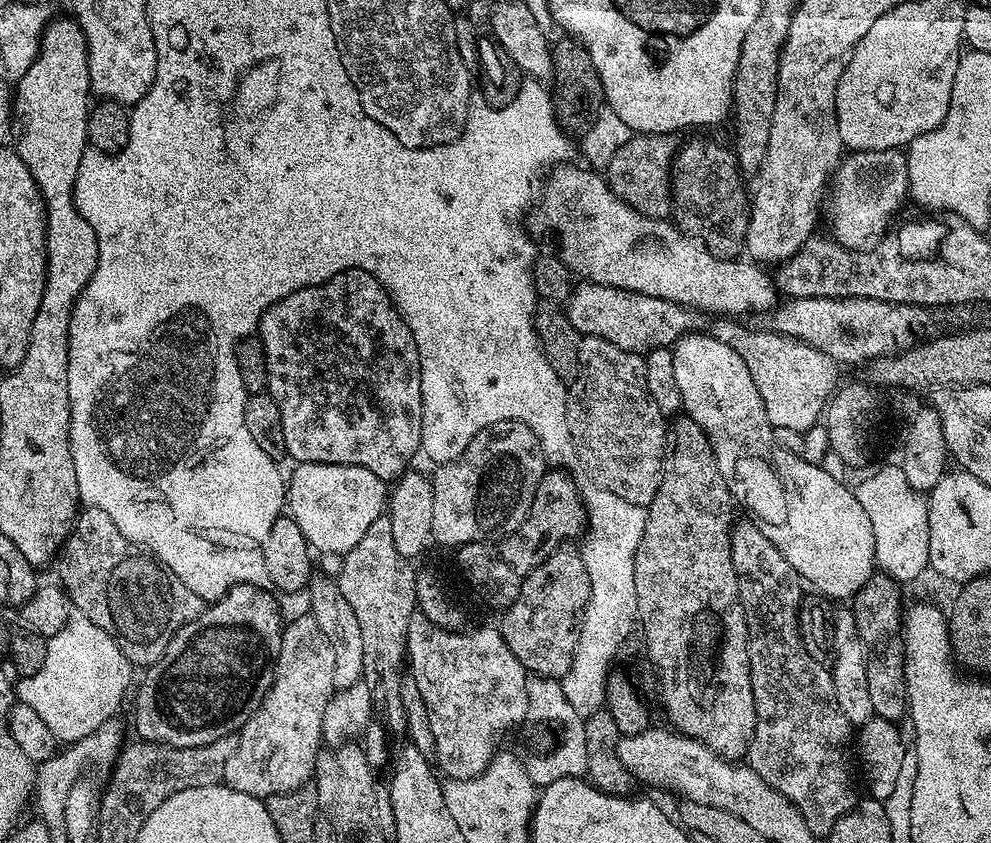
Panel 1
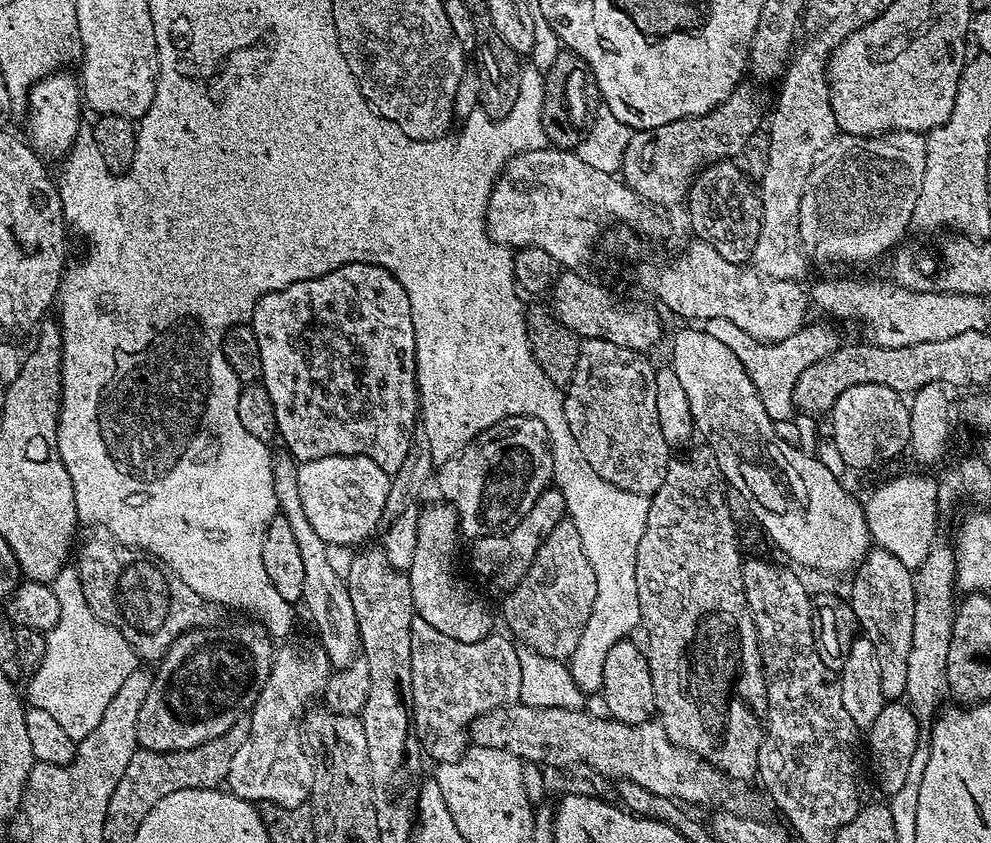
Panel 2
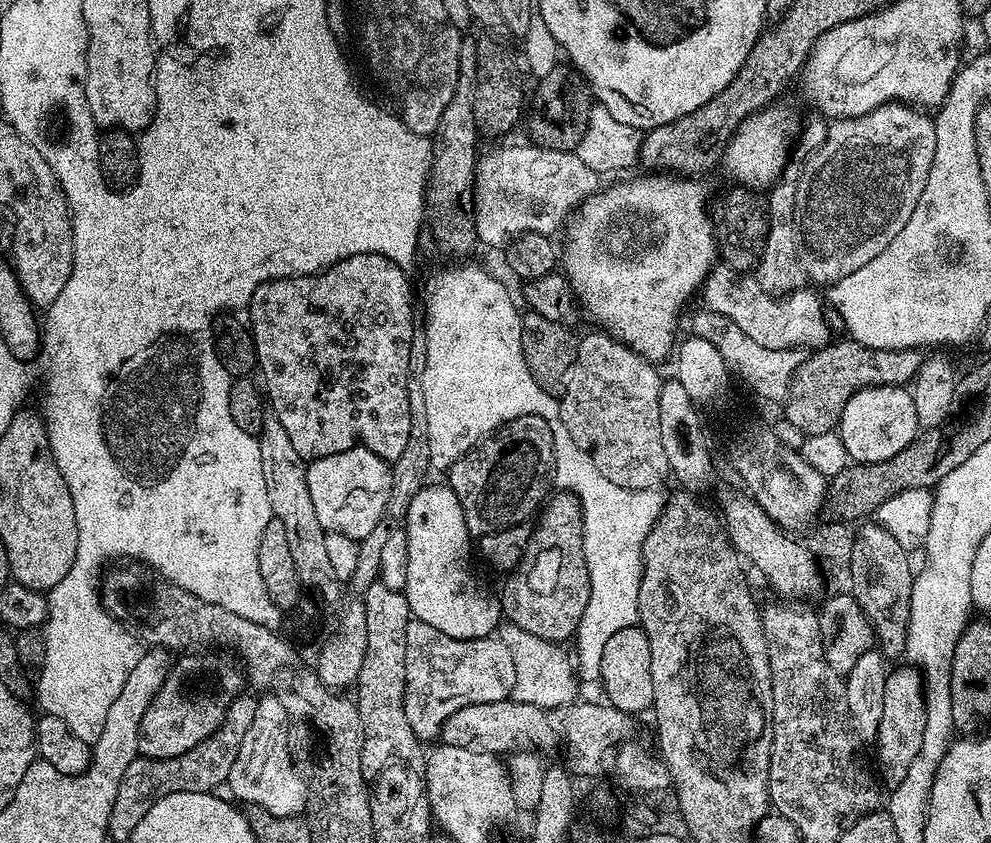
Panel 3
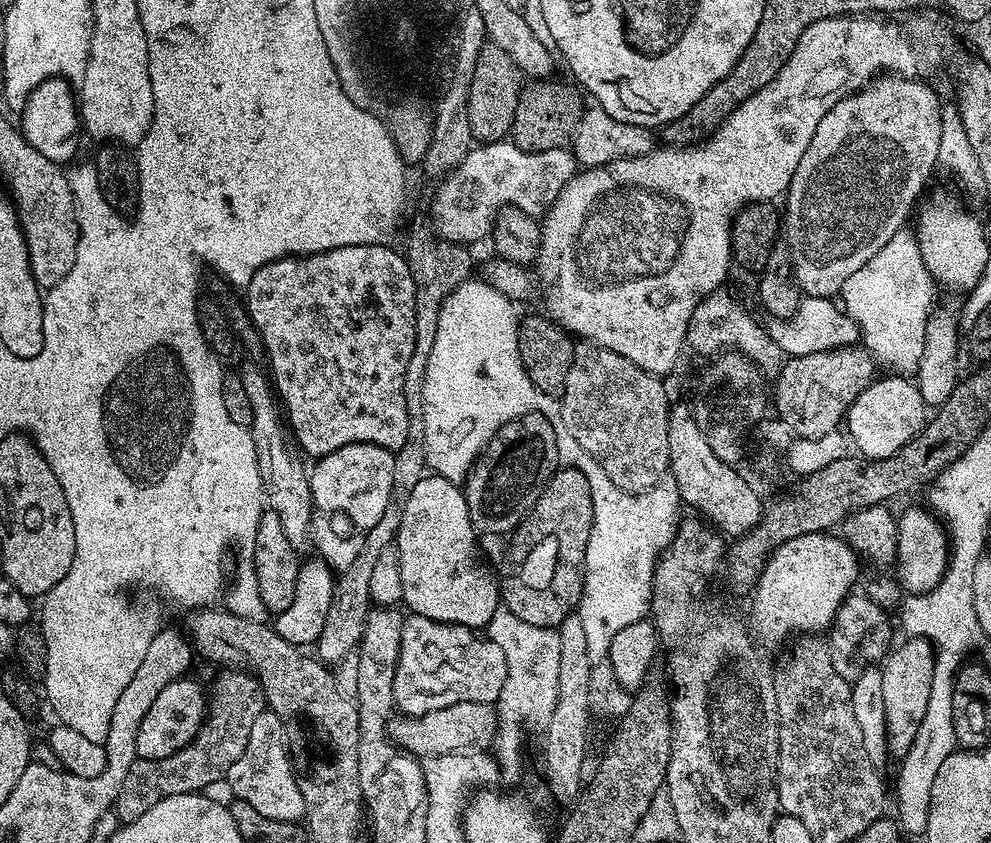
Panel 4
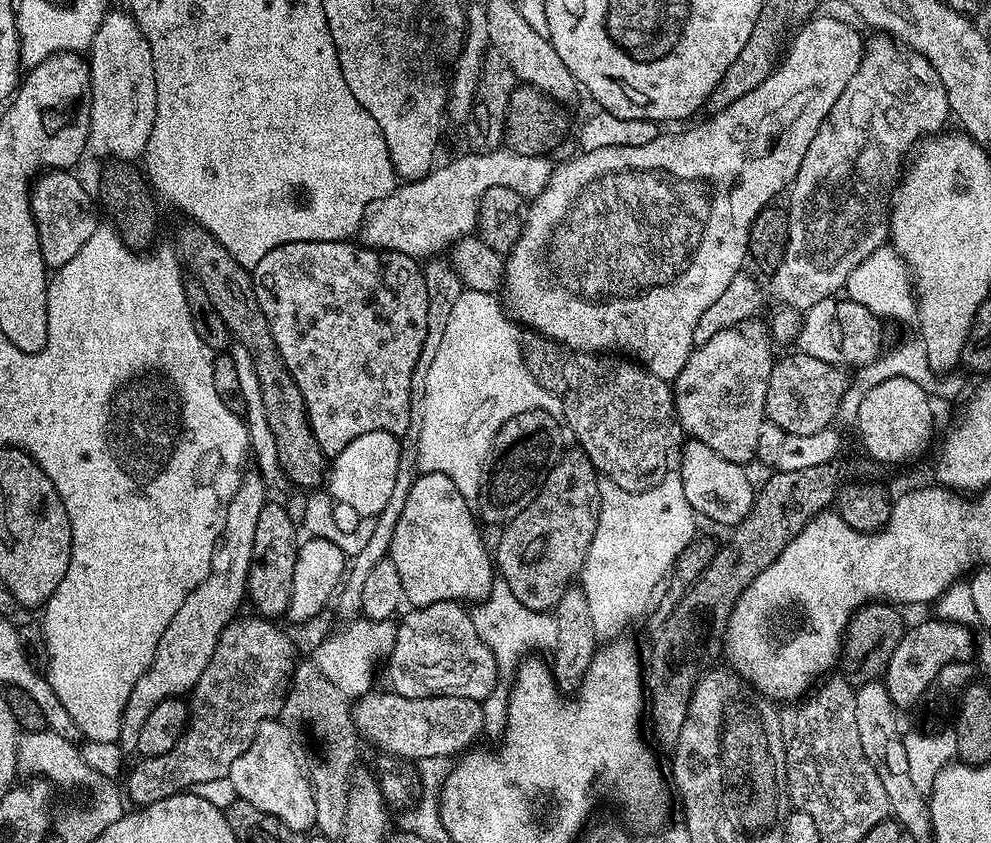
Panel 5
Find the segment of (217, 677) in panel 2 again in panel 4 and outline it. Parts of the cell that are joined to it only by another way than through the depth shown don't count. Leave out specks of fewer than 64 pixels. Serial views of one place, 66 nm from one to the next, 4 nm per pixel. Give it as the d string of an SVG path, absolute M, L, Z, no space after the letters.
M181 678L170 682L170 686L162 689L162 694L154 698L146 718L142 718L142 726L138 726L137 757L142 760L170 758L170 754L178 754L198 734L208 714L209 697L206 688L193 678Z

